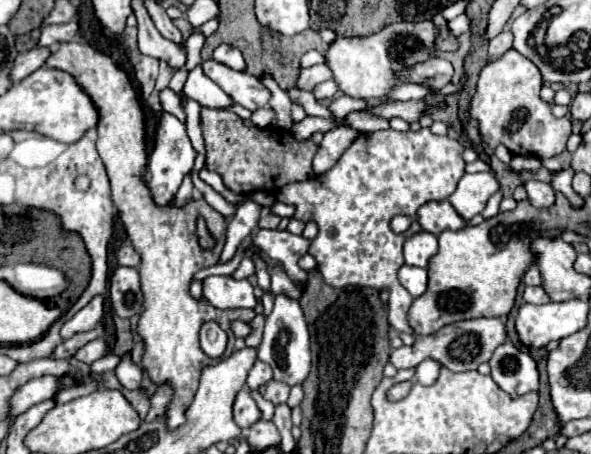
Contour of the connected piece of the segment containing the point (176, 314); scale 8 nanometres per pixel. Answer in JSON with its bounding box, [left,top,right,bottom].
[46,40,256,430]

